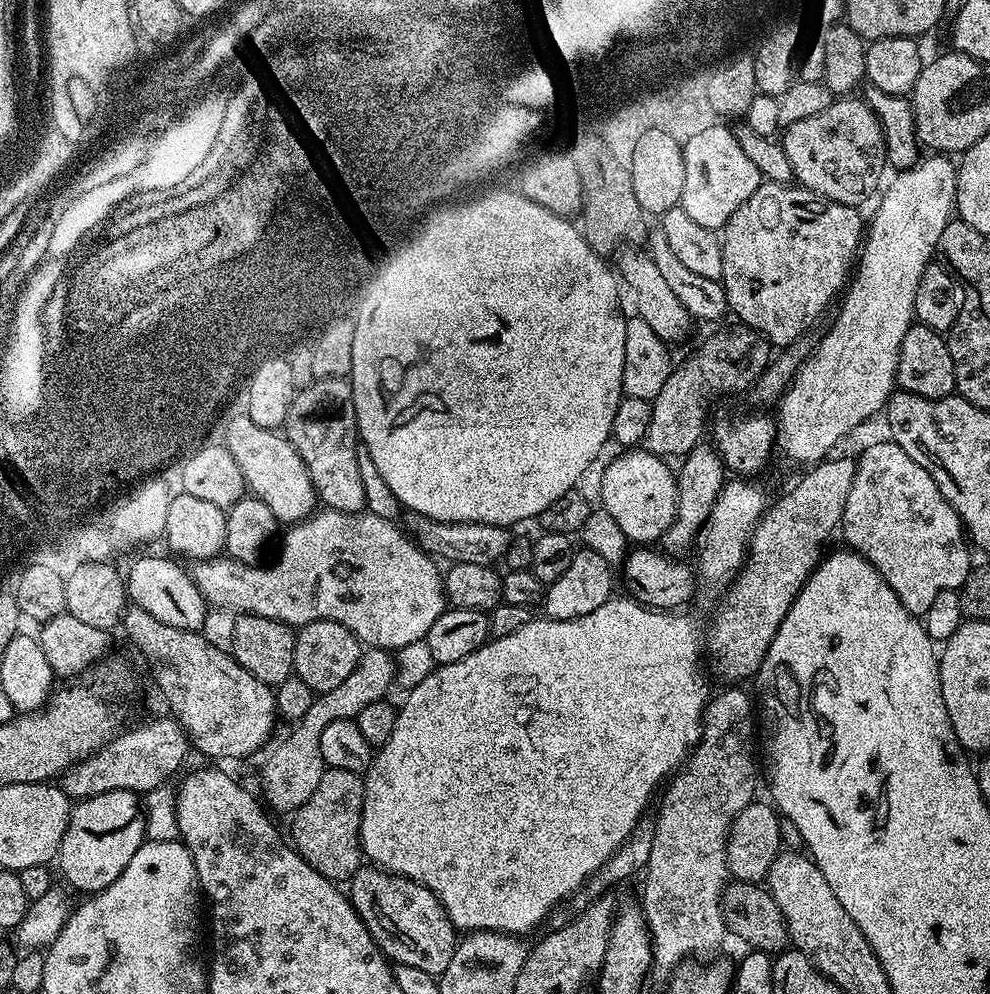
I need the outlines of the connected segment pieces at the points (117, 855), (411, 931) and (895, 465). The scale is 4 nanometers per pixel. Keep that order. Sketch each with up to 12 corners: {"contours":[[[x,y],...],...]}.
{"contours":[[[130,790],[71,809],[60,872],[83,894],[122,874],[146,840]],[[379,866],[352,907],[389,961],[434,977],[458,930],[426,886]],[[884,438],[855,463],[845,545],[922,618],[974,567],[934,478]]]}

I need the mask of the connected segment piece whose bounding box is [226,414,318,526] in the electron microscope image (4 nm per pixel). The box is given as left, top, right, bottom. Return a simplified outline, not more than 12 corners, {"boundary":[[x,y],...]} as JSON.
{"boundary":[[240,414],[226,446],[247,491],[291,526],[318,504],[287,436]]}

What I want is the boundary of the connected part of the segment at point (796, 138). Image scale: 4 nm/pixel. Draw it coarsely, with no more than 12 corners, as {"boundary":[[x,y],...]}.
{"boundary":[[835,99],[780,141],[801,187],[852,207],[886,169],[880,120]]}

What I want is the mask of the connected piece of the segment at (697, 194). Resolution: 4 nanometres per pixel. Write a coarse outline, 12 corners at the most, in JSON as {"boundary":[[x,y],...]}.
{"boundary":[[719,122],[682,144],[679,207],[723,229],[762,183]]}

